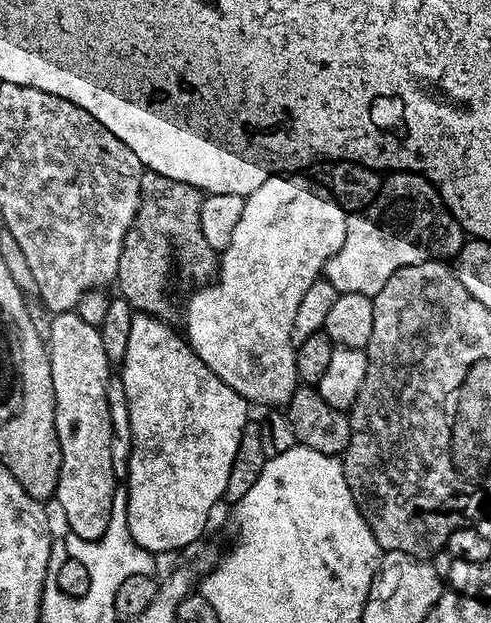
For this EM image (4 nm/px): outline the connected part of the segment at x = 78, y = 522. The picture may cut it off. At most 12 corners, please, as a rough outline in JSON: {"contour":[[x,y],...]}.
{"contour":[[58,313],[46,344],[64,460],[54,501],[96,541],[118,488],[99,328]]}

